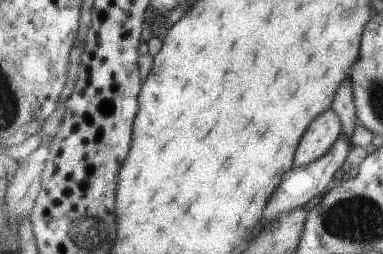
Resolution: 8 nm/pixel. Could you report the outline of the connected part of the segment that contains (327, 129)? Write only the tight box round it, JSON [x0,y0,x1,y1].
[295,108,343,167]

